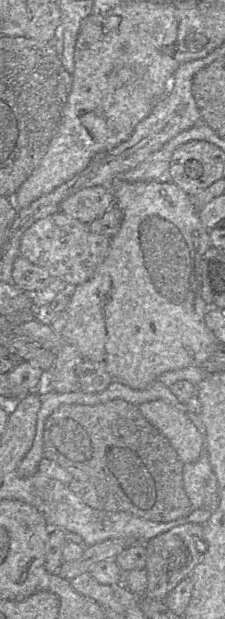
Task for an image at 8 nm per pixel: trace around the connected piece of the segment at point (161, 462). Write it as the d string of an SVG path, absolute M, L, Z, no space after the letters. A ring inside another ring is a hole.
M115 399L94 406L80 404L63 404L59 406L45 422L43 431L43 451L45 458L56 462L72 475L72 481L69 484L70 489L82 499L84 503L94 509L111 512L128 512L134 516L157 523L167 523L184 518L189 516L193 511L192 503L184 489L184 463L181 461L168 439L142 415L138 406L122 399Z

